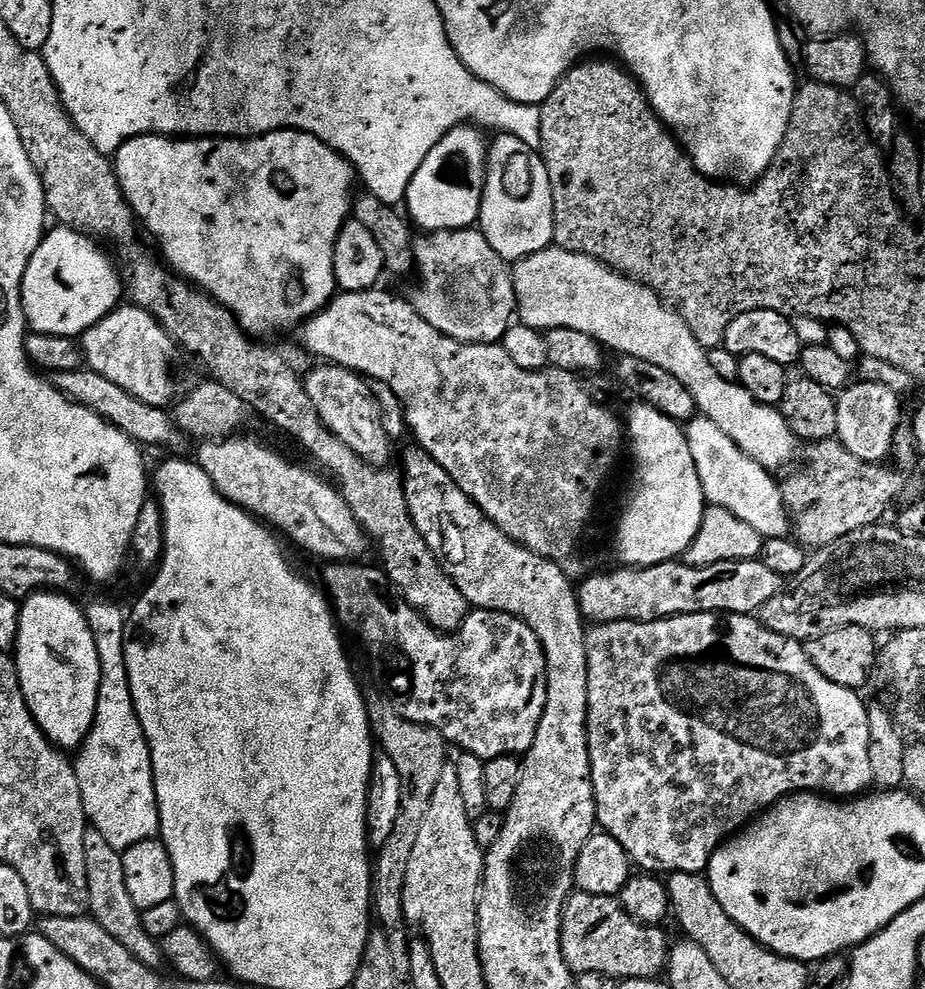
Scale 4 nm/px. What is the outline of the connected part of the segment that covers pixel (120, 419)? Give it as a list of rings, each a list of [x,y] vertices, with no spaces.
[[[80,367],[78,370],[66,370],[65,372],[54,372],[50,376],[53,386],[68,400],[75,404],[86,406],[94,414],[98,414],[106,422],[110,422],[122,434],[126,434],[130,439],[135,440],[141,446],[153,444],[156,448],[164,448],[167,444],[176,444],[182,440],[182,433],[176,427],[173,417],[165,409],[152,408],[146,402],[126,394],[114,382],[108,378],[102,378],[102,374],[93,372],[87,367]]]

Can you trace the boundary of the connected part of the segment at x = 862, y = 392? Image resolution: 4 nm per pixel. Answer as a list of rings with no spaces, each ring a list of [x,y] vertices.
[[[853,383],[844,389],[839,397],[836,409],[838,410],[838,430],[836,436],[854,458],[863,460],[865,464],[877,464],[893,455],[896,443],[896,430],[901,427],[900,420],[901,397],[894,389],[885,384]]]

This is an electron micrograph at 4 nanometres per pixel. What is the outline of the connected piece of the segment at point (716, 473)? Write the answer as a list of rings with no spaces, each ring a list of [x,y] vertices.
[[[707,418],[693,419],[686,431],[690,454],[694,454],[694,466],[698,466],[698,478],[702,478],[705,501],[717,508],[725,508],[746,526],[754,526],[760,536],[787,537],[790,532],[790,517],[784,506],[781,485],[772,481],[773,473],[754,462]]]

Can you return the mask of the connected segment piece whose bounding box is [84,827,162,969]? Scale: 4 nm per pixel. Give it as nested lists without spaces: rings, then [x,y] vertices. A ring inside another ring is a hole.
[[[89,827],[88,833],[84,835],[84,849],[86,850],[86,878],[88,879],[88,912],[92,919],[98,922],[98,926],[102,926],[102,930],[106,930],[106,934],[118,938],[118,942],[122,942],[122,946],[126,946],[126,950],[130,950],[130,954],[138,958],[138,962],[142,962],[148,968],[159,969],[162,964],[160,946],[154,937],[146,934],[140,921],[141,909],[134,906],[134,898],[130,898],[130,890],[126,890],[123,855],[116,852],[114,846],[110,846],[110,842],[106,842],[106,838],[102,838],[102,834],[98,834],[98,830],[94,827]]]

